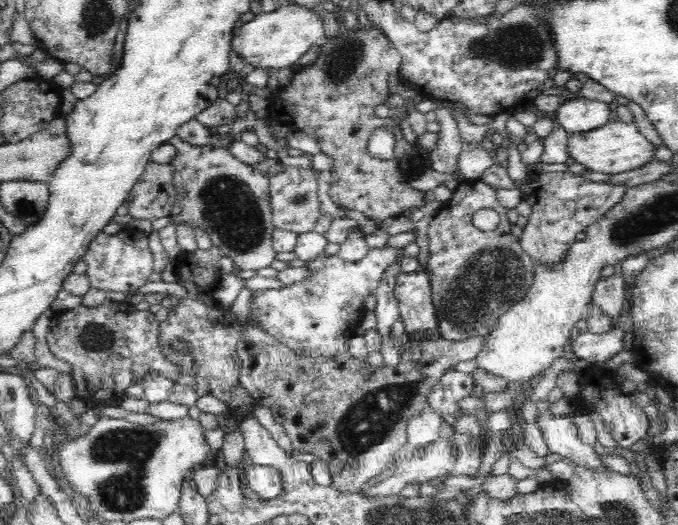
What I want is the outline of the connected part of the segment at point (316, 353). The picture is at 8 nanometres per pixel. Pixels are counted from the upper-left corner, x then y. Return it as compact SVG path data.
M384 246L383 248L369 247L365 258L362 258L358 263L344 263L337 255L332 258L318 258L314 262L308 262L305 266L308 278L294 282L290 286L284 286L284 288L254 291L252 298L250 298L250 304L248 304L250 314L248 314L247 321L256 325L258 329L267 332L300 358L340 356L344 352L349 352L348 342L359 331L359 323L367 312L366 298L378 291L383 275L404 258L404 248Z

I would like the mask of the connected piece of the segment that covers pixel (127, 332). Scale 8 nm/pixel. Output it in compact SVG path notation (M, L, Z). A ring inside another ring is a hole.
M106 300L100 306L88 308L78 305L72 310L65 310L53 315L46 336L49 350L60 360L66 360L72 366L72 386L76 399L82 400L89 410L96 406L120 406L120 399L132 386L142 385L149 373L158 373L172 380L175 384L188 385L199 396L209 394L208 382L204 378L185 374L180 366L168 362L157 347L158 320L150 310L136 311L127 300L116 302Z

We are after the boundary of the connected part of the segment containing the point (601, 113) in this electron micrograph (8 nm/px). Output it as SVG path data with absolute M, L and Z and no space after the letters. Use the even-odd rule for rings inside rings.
M586 97L566 100L556 110L555 122L567 133L594 130L608 124L614 112L609 104Z

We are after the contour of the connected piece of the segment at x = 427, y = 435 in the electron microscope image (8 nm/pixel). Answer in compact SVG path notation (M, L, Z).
M426 406L420 414L416 414L408 421L405 432L407 444L403 452L411 454L436 442L440 438L438 436L440 424L442 419Z

